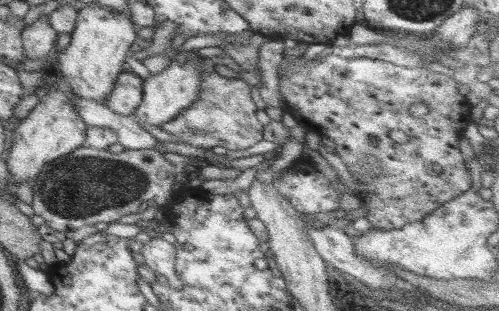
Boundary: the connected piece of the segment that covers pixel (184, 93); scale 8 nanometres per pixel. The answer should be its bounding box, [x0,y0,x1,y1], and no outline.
[132,51,202,127]

